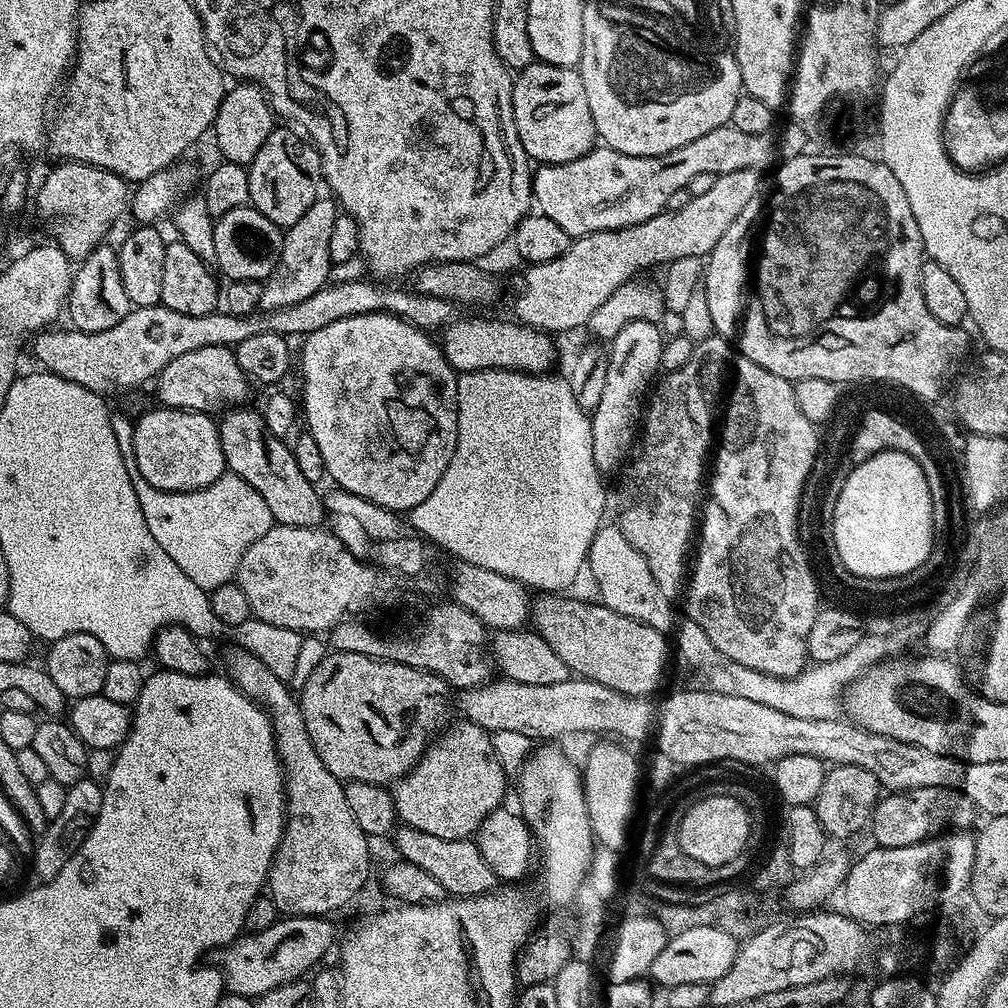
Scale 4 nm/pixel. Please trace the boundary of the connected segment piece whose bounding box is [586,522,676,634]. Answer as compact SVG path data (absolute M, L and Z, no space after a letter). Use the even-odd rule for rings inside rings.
M605 523L594 534L586 568L587 571L592 571L592 576L596 579L596 588L600 591L599 603L654 630L671 633L671 628L676 624L676 616L672 613L673 601L662 594L658 582L654 582L654 574L650 574L650 566L646 566L646 558L642 558L642 554L638 554L638 550L626 542L626 534L622 534L615 523Z

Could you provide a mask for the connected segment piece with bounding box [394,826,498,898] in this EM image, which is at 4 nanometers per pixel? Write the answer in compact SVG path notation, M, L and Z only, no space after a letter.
M407 826L397 827L395 836L399 859L426 870L449 897L484 896L497 887L494 870L490 870L486 858L482 858L482 850L478 850L475 839L437 838L435 834L425 834Z

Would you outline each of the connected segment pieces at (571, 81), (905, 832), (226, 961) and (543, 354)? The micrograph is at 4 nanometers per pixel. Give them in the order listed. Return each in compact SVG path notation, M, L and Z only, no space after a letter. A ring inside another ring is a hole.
M534 62L530 66L519 69L516 81L512 84L512 124L516 127L516 136L520 139L520 144L524 147L523 155L529 161L545 164L561 164L562 162L574 162L574 158L582 158L593 148L597 147L598 137L596 127L594 126L594 118L590 114L590 102L586 102L586 86L582 86L582 78L576 68L563 68L562 66L554 66L553 64L545 64L543 62Z
M919 788L909 792L893 792L885 795L872 811L870 833L882 848L914 846L943 833L947 824L968 824L974 817L974 809L964 793L955 788Z
M290 916L278 918L270 926L266 926L266 930L258 930L257 932L237 936L235 940L224 945L223 948L215 953L217 964L215 964L215 967L218 969L220 977L224 980L225 989L233 996L259 998L278 986L289 984L292 980L307 977L317 967L315 964L331 948L333 951L334 940L332 944L332 924L330 921L331 919L319 916Z
M480 316L473 320L454 320L443 329L444 337L439 337L438 343L449 366L456 369L457 373L477 372L487 368L505 368L511 372L533 374L548 374L553 371L556 344L549 333L529 328L523 322L511 324L508 320L483 320Z

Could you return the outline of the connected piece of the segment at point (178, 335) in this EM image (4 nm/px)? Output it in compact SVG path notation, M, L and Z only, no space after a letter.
M371 279L368 280L344 280L341 284L329 282L314 294L310 294L310 298L294 302L294 306L286 306L273 312L257 310L249 316L222 314L218 311L197 316L178 314L178 310L170 310L161 303L145 308L133 308L126 314L126 318L122 318L122 322L118 322L118 326L110 326L110 330L41 331L34 340L36 356L40 359L41 369L66 378L78 386L86 386L86 390L91 392L109 394L108 392L114 391L115 388L136 388L148 379L149 383L160 375L162 369L170 366L174 358L182 358L182 354L190 354L190 350L202 350L202 346L232 348L253 334L277 332L280 336L303 338L314 330L322 330L322 326L330 326L330 322L361 316L367 312L386 312L399 316L416 328L425 330L433 330L432 328L436 327L439 329L449 319L450 308L445 301L436 300L433 296L423 296L418 291L403 292L400 288L392 288L396 286L381 286Z

